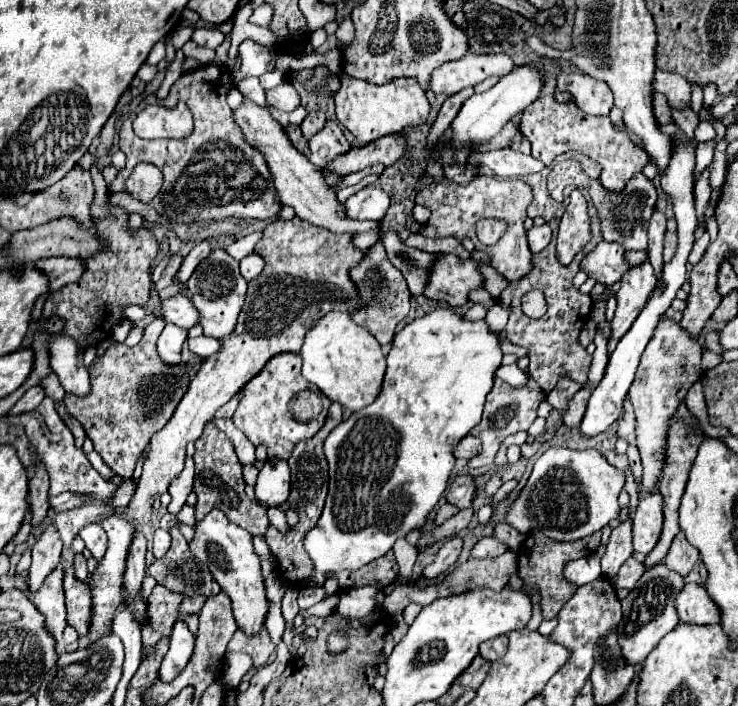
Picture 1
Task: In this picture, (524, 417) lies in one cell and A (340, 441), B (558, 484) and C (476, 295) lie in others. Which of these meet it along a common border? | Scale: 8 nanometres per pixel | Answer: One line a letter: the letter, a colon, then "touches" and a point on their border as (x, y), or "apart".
A: touches (484, 404)
B: apart
C: apart

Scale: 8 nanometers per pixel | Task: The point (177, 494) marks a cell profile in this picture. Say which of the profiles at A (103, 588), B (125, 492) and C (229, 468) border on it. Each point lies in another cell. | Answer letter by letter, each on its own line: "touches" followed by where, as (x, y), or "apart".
A: touches (177, 475)
B: apart
C: touches (194, 473)

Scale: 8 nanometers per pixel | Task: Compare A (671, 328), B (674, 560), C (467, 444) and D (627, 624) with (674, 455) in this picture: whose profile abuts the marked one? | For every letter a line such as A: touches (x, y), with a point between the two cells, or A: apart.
A: touches (664, 458)
B: touches (670, 546)
C: apart
D: touches (654, 564)

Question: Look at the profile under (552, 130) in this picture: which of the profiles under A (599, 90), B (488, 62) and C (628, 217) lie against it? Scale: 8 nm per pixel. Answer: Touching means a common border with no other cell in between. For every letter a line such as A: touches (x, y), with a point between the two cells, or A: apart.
A: touches (587, 113)
B: apart
C: touches (613, 191)

